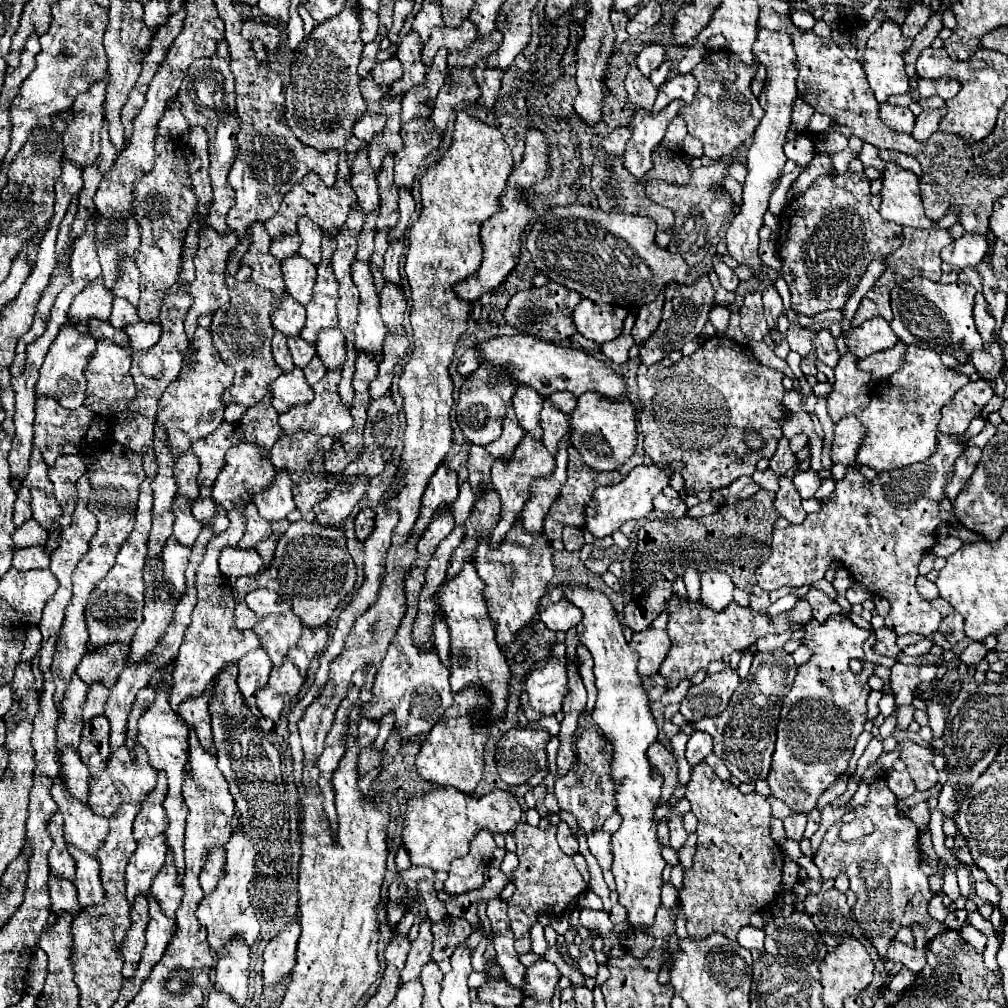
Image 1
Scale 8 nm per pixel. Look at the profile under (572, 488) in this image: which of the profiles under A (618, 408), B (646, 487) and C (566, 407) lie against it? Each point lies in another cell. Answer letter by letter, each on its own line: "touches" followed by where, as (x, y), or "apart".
A: touches (588, 464)
B: touches (591, 497)
C: apart

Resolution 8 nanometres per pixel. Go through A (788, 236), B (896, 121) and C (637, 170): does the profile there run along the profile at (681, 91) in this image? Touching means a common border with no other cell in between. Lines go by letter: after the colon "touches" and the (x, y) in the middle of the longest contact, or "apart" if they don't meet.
A: apart
B: apart
C: touches (674, 100)

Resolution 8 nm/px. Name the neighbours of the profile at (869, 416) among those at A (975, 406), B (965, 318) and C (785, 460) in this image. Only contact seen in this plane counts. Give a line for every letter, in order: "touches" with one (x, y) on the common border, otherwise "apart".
A: touches (946, 404)
B: touches (924, 348)
C: apart

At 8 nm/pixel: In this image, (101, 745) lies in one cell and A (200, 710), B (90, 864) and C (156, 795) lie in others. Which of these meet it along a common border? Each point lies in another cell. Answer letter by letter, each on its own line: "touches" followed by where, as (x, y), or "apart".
A: apart
B: apart
C: apart

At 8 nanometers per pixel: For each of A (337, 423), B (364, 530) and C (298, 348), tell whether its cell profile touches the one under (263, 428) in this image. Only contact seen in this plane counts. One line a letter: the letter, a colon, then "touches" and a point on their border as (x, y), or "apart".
A: touches (279, 423)
B: apart
C: apart

